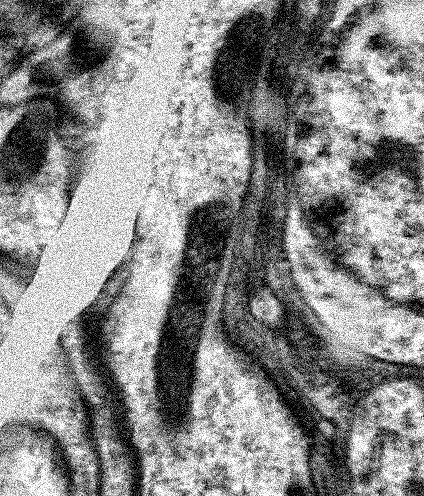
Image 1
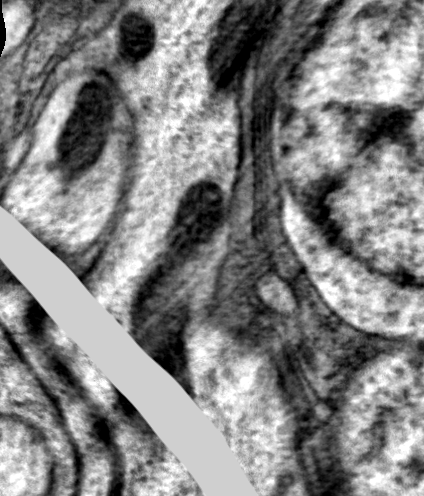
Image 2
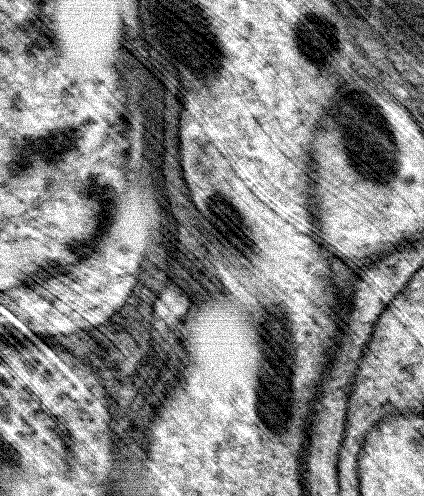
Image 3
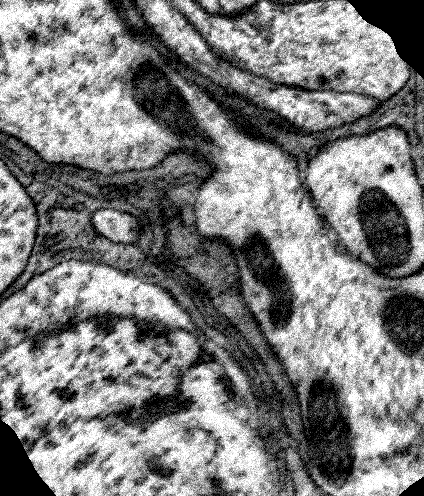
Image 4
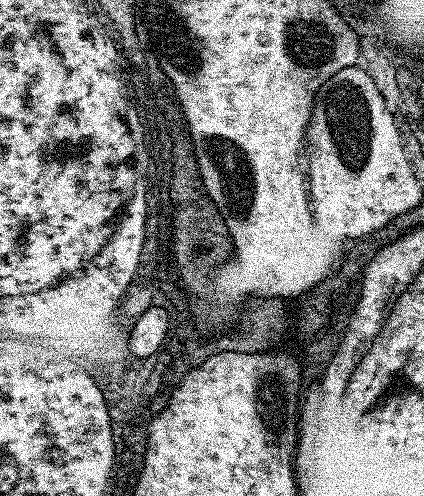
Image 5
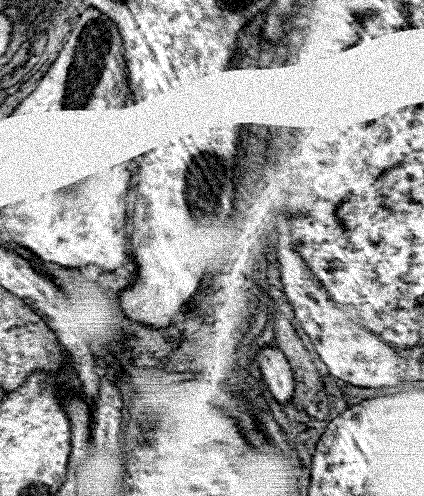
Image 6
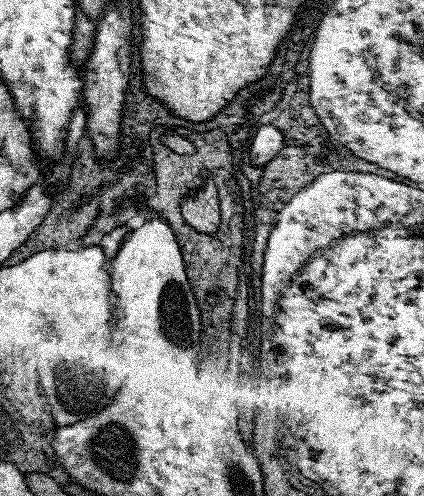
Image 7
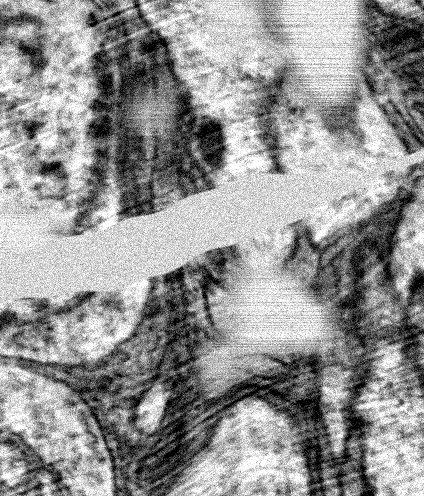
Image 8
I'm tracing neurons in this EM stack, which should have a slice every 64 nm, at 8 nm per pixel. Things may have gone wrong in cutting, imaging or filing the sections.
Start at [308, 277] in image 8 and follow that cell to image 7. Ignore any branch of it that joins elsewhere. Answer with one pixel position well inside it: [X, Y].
[112, 240]

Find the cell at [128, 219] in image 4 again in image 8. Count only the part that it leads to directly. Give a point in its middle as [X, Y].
[149, 412]

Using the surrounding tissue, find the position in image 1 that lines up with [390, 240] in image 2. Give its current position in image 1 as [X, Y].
[402, 270]

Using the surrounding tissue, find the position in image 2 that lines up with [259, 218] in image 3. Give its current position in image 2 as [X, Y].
[174, 190]

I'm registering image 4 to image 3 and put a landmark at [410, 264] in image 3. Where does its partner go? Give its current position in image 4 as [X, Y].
[344, 103]

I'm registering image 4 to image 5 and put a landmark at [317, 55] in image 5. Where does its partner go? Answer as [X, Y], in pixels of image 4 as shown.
[403, 306]

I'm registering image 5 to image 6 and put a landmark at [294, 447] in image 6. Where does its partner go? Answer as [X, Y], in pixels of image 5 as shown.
[131, 405]

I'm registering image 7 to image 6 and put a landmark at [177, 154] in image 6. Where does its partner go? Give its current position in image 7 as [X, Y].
[149, 338]

